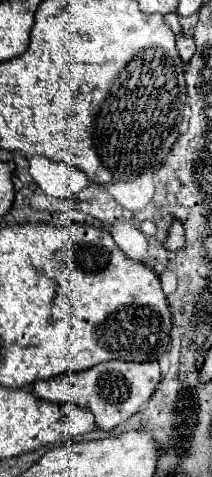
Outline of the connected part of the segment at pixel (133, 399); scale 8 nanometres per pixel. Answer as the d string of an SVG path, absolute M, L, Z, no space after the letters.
M107 361L99 363L87 371L65 373L45 381L33 383L33 393L39 399L51 403L75 403L79 407L91 409L95 415L95 423L103 431L113 431L117 425L127 421L131 415L139 411L139 407L153 395L157 383L161 381L159 363L127 363L127 361Z

